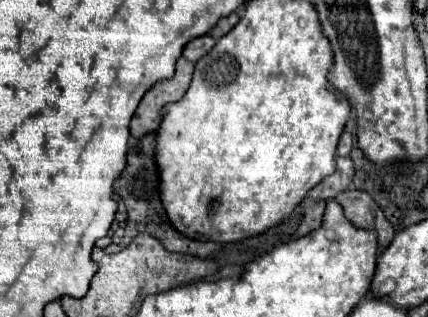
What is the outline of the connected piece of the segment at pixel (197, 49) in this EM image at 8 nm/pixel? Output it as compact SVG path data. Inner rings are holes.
M209 34L199 36L199 38L191 40L191 42L185 46L185 50L183 50L183 58L191 60L191 62L197 62L197 60L203 58L213 46L215 46L215 40L213 40Z

